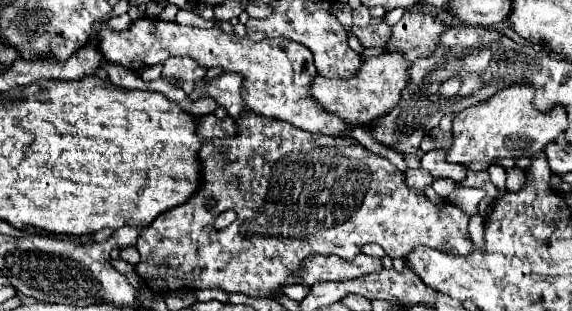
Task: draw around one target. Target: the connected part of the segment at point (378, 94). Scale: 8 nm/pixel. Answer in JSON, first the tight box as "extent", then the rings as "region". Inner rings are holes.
{"extent":[311,54,409,124],"region":[[[381,54],[373,58],[365,58],[359,74],[355,78],[323,78],[315,76],[311,82],[311,96],[323,110],[343,118],[347,124],[363,124],[371,122],[383,114],[387,114],[393,106],[397,106],[401,90],[407,84],[407,68],[409,62],[403,60],[401,54]]]}

